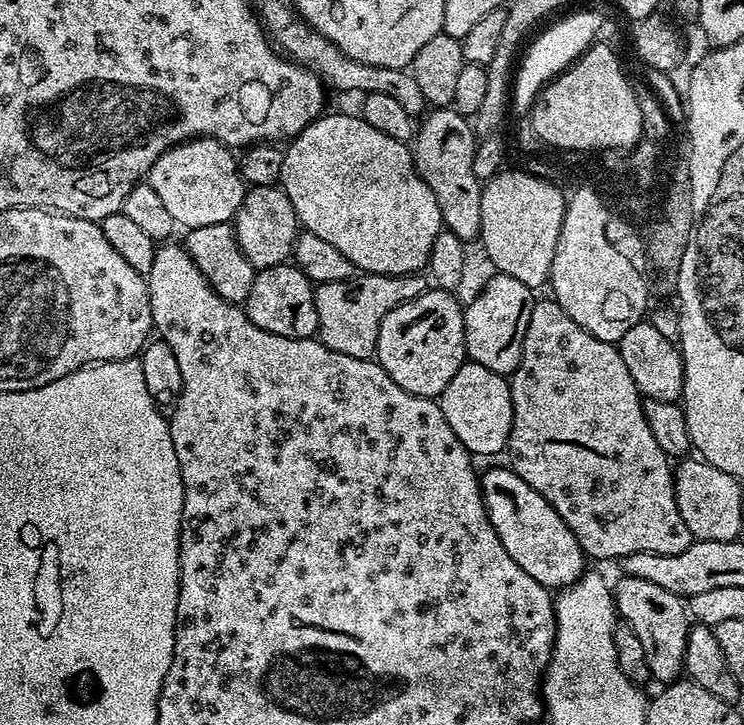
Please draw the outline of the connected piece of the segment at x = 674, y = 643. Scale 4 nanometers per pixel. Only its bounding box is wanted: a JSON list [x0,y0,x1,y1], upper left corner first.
[613,576,690,684]

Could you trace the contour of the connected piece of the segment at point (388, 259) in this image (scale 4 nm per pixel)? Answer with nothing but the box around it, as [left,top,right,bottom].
[279,112,442,276]

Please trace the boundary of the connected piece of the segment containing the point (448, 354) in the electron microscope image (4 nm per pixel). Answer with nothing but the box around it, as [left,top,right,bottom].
[375,290,466,397]

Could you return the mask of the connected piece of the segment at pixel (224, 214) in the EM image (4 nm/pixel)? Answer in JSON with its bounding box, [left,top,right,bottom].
[146,138,246,230]

